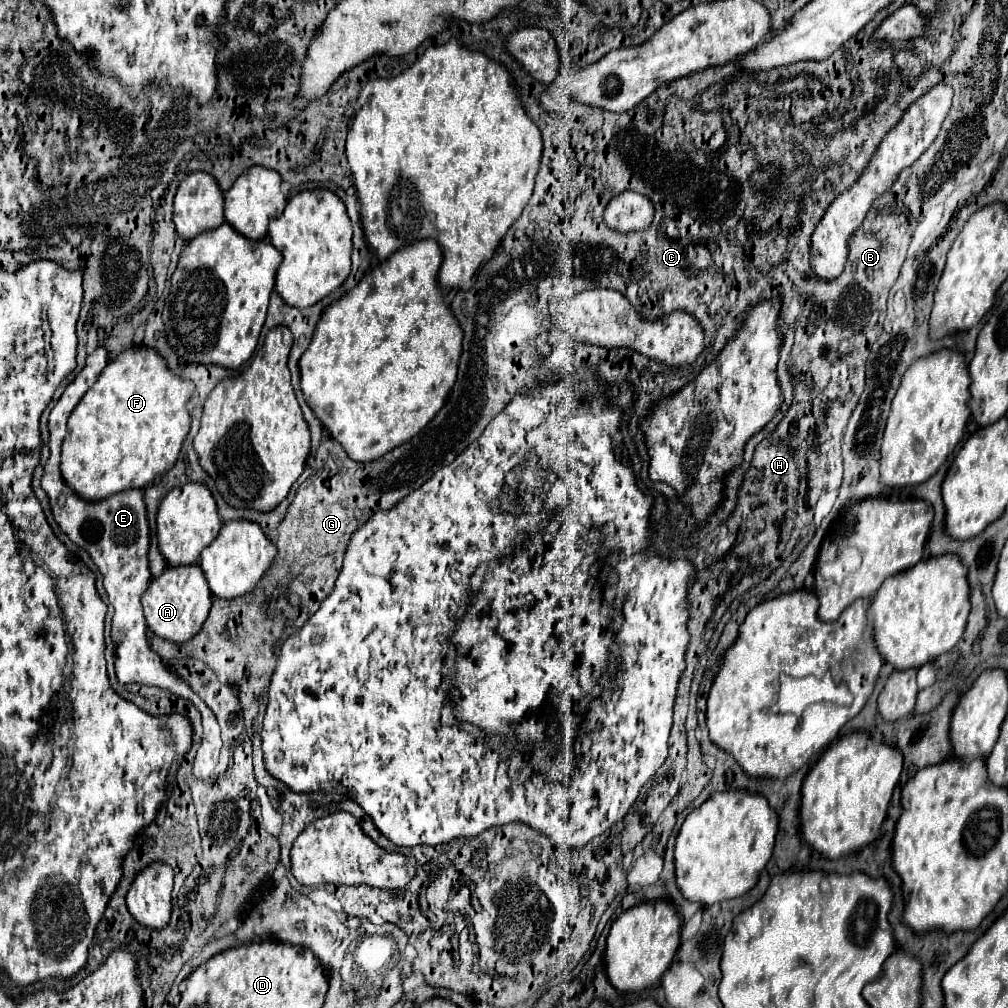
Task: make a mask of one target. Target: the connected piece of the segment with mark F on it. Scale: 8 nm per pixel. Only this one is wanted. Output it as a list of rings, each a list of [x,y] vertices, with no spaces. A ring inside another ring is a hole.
[[[133,347],[107,363],[99,381],[85,393],[67,423],[67,437],[61,447],[61,475],[73,493],[85,501],[107,499],[127,489],[145,489],[157,477],[167,473],[183,447],[191,429],[191,417],[185,407],[193,393],[191,381],[173,375],[165,359],[147,347]]]

